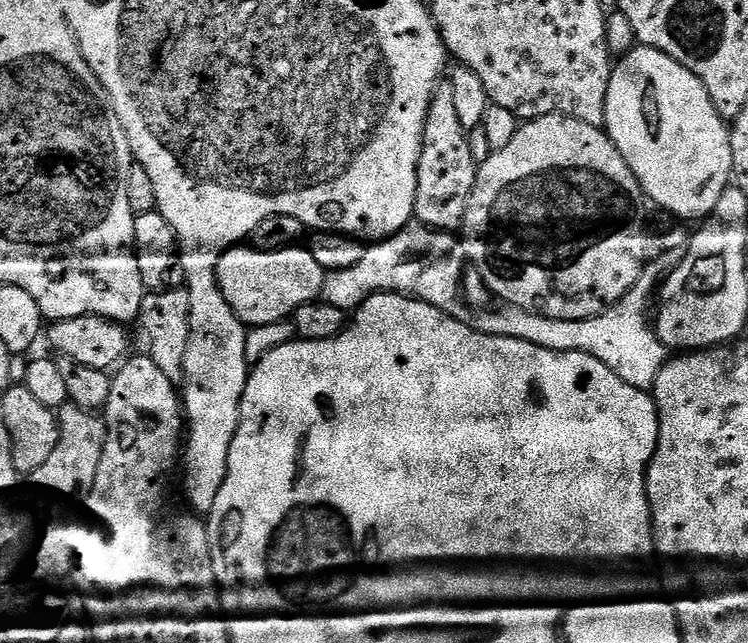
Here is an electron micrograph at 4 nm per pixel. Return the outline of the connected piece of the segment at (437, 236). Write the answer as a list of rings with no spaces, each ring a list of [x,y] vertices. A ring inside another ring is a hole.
[[[409,226],[387,240],[373,243],[365,251],[358,266],[325,275],[323,303],[340,308],[343,313],[348,314],[378,292],[399,292],[409,298],[424,300],[443,312],[459,313],[466,260],[462,255],[461,245],[454,239],[453,235],[446,232],[423,226]]]

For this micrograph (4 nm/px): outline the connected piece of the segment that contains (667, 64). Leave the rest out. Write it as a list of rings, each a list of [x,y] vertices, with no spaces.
[[[643,46],[633,47],[632,51],[623,57],[624,60],[615,65],[610,78],[610,90],[606,94],[606,114],[604,115],[604,128],[608,136],[612,140],[612,145],[622,154],[622,158],[630,166],[630,170],[638,178],[640,188],[644,191],[645,197],[649,201],[652,200],[660,208],[665,208],[668,212],[673,212],[676,216],[681,216],[684,220],[703,221],[712,215],[718,206],[718,202],[722,198],[722,194],[730,186],[732,175],[732,137],[730,135],[729,125],[720,117],[718,110],[714,106],[714,102],[710,98],[710,94],[706,90],[706,86],[694,74],[690,74],[690,70],[686,70],[686,66],[682,66],[674,58],[670,58],[666,54],[662,54],[653,48]]]

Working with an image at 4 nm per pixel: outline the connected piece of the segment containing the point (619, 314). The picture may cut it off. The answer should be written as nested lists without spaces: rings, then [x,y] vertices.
[[[644,274],[617,304],[613,304],[601,316],[589,320],[555,320],[533,312],[504,310],[508,312],[492,312],[489,316],[482,317],[478,321],[478,327],[481,332],[489,332],[492,336],[518,338],[546,350],[585,352],[617,372],[630,386],[648,390],[655,385],[658,374],[666,363],[666,349],[660,341],[660,335],[656,333],[654,320],[650,315],[653,304],[652,280],[648,274]]]

